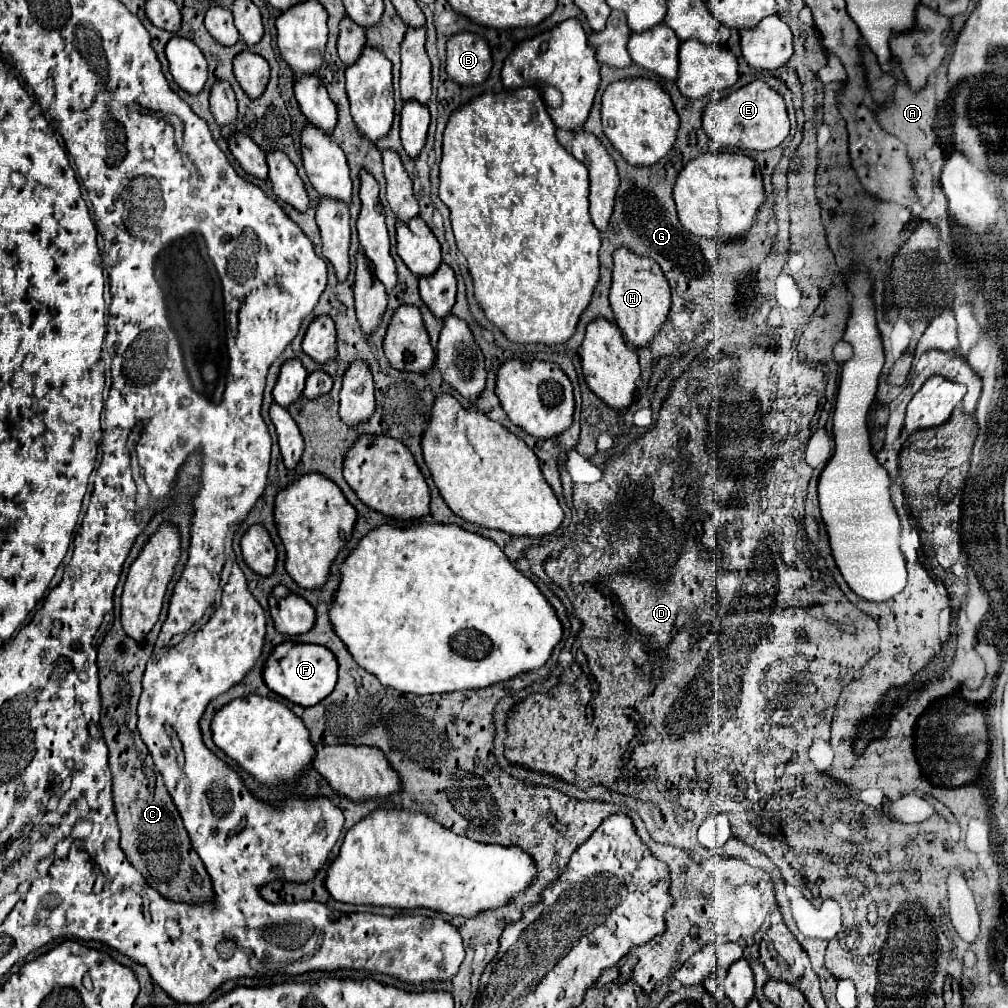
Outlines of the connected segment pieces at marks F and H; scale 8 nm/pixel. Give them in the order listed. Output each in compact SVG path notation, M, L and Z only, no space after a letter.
M284 642L272 650L264 668L266 686L278 696L298 706L316 706L320 700L330 696L330 692L336 688L336 680L338 680L336 658L332 656L332 652L328 652L328 648L318 644Z
M618 248L614 252L610 306L626 344L632 348L648 346L658 336L660 326L664 326L664 320L668 320L668 312L672 306L670 286L660 266L650 258L636 256L632 250Z

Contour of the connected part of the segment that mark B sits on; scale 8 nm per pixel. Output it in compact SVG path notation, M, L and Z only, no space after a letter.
M476 34L452 36L446 44L446 74L460 86L482 84L492 68L488 44Z

